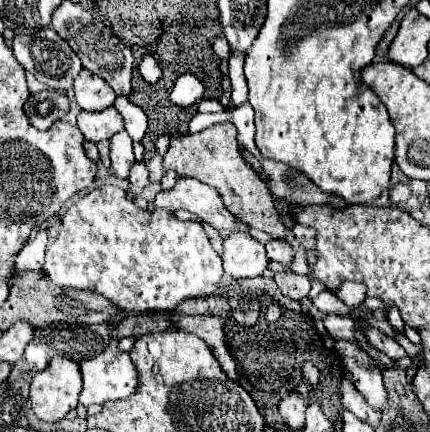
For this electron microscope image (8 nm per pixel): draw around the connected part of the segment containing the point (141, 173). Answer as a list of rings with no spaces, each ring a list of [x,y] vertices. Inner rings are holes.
[[[135,161],[135,165],[131,167],[131,175],[129,175],[128,180],[133,187],[139,187],[139,189],[147,187],[149,185],[149,169],[147,169],[147,165],[143,161]]]

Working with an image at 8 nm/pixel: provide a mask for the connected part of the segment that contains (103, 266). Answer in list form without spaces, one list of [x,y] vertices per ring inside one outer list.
[[[103,185],[89,191],[61,217],[61,231],[45,253],[45,273],[55,285],[71,289],[89,289],[115,301],[129,315],[139,315],[149,309],[173,311],[179,303],[193,297],[209,297],[217,291],[223,277],[221,257],[211,247],[209,237],[199,221],[179,221],[165,209],[139,209],[127,201],[125,191],[115,185]]]

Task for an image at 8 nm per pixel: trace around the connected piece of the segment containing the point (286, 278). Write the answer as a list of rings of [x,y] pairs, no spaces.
[[[281,271],[281,273],[275,273],[275,283],[279,285],[281,293],[291,297],[291,299],[305,299],[309,289],[311,289],[311,283],[309,283],[309,277],[301,277],[297,273],[289,273],[289,271]]]

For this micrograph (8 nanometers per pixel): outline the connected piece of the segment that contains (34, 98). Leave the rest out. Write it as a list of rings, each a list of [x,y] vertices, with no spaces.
[[[41,91],[29,95],[23,109],[31,119],[31,125],[39,131],[45,131],[55,121],[63,119],[63,115],[69,111],[69,99],[59,91]]]

